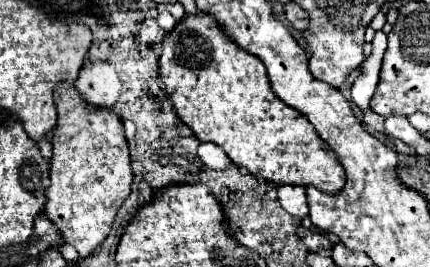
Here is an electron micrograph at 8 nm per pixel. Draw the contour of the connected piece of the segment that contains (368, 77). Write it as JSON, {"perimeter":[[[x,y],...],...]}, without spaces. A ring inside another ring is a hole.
{"perimeter":[[[377,30],[375,38],[373,38],[373,52],[361,64],[363,70],[351,86],[351,98],[361,110],[371,110],[369,104],[371,104],[373,92],[379,82],[379,68],[381,68],[381,58],[383,58],[385,48],[387,48],[387,36],[383,30]]]}

